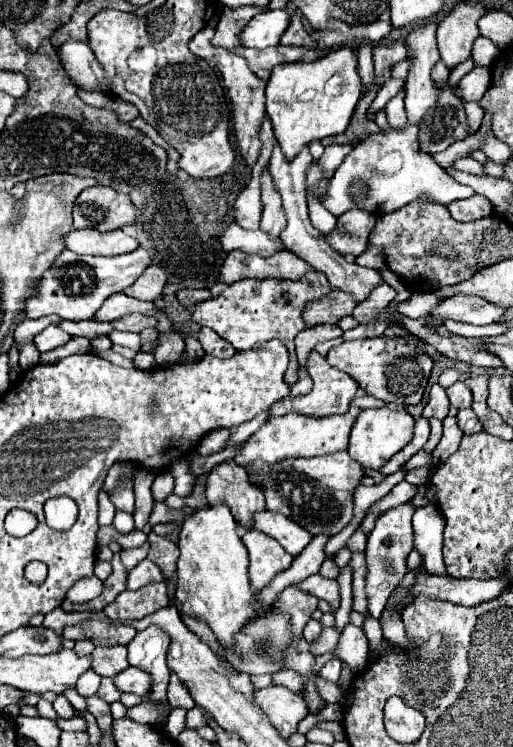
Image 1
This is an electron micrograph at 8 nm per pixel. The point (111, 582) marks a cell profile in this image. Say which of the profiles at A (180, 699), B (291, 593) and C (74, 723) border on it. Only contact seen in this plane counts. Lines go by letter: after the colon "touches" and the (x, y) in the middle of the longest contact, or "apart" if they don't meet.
A: apart
B: apart
C: apart

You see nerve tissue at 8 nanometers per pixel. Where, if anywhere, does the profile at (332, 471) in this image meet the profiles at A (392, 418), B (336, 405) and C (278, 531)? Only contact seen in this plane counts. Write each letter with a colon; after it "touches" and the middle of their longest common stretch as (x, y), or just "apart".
A: touches (354, 459)
B: apart
C: touches (291, 520)

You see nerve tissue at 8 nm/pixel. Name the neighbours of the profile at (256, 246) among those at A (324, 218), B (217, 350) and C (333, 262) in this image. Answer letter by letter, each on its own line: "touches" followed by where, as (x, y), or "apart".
A: apart
B: apart
C: touches (283, 242)

